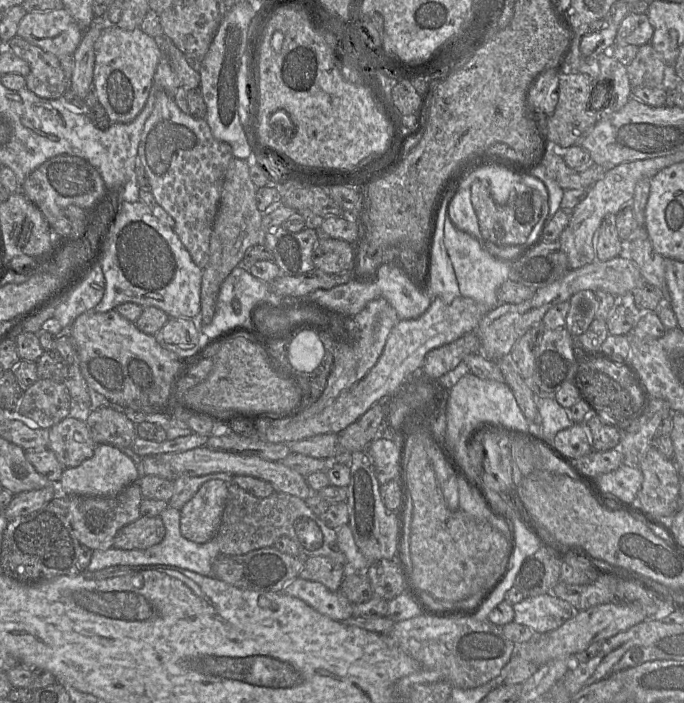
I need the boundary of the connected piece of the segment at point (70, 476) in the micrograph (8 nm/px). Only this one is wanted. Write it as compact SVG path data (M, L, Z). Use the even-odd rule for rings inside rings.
M97 444L92 457L76 467L64 468L57 488L58 493L65 496L113 496L139 478L136 464L121 449L113 445Z

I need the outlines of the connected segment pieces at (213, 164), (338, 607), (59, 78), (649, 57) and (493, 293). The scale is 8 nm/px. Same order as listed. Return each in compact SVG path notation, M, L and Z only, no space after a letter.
M157 91L154 108L145 122L138 147L138 160L149 179L157 203L175 220L174 231L189 252L193 262L204 269L210 257L210 237L220 204L222 188L230 161L234 158L229 144L214 138L205 119L182 112L174 98Z
M297 577L281 593L301 599L319 613L336 621L353 616L353 605L341 592L331 591L320 582Z
M17 35L4 47L29 64L30 72L25 77L28 90L45 99L62 98L68 89L68 80L57 56Z
M651 42L638 47L635 58L626 66L632 87L664 87L666 63Z
M446 215L444 222L444 244L452 263L460 293L484 305L489 310L496 308L500 301L497 290L509 279L512 261L499 260L489 254L483 245L472 235L457 229Z

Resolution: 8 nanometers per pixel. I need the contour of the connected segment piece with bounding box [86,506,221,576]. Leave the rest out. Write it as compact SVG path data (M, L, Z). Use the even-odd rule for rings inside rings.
M168 506L160 516L166 529L165 537L160 543L147 549L123 550L111 547L106 550L93 550L86 571L95 572L116 565L162 565L187 569L204 576L212 576L212 564L221 554L216 540L196 543L185 538L180 530L181 512L175 508Z

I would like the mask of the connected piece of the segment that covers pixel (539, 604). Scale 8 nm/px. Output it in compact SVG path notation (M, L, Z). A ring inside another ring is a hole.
M552 593L525 597L513 605L514 621L530 627L535 633L546 633L562 626L577 610Z

